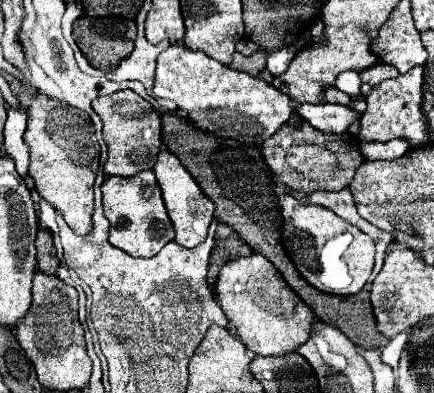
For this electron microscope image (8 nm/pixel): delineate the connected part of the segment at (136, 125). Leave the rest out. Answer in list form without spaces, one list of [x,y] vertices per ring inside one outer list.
[[[120,90],[108,96],[100,96],[92,102],[94,112],[104,124],[104,142],[108,146],[108,160],[104,172],[108,176],[134,176],[142,170],[152,170],[162,146],[160,138],[160,114],[152,104],[132,90]]]

